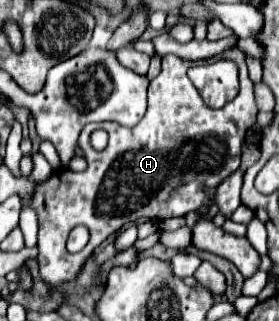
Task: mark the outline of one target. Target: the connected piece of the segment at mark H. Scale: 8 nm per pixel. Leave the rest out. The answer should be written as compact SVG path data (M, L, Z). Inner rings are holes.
M228 50L224 56L230 56L240 72L240 92L224 108L216 110L206 106L188 78L190 66L208 64L216 58L192 62L168 54L162 58L162 72L148 86L148 110L136 126L128 128L118 122L92 122L84 126L78 144L88 162L86 170L74 172L60 168L46 180L34 184L26 204L38 214L40 278L50 288L76 280L94 248L124 224L142 218L160 222L212 206L212 198L206 190L216 188L240 166L240 142L244 142L244 130L256 122L258 112L254 82L248 76L244 54L240 50ZM96 128L104 128L110 136L102 152L92 150L88 144L90 132ZM196 182L206 188L196 188ZM80 224L90 230L90 240L84 250L70 254L66 240L70 230Z

